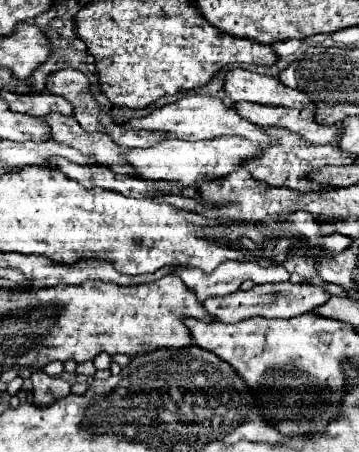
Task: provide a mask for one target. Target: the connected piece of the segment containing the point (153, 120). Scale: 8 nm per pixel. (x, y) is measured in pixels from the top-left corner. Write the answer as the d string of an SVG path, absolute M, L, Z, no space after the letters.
M185 96L173 104L153 110L153 114L149 114L145 118L127 122L127 126L137 128L137 130L141 130L141 128L143 130L161 130L167 134L175 134L179 140L211 140L211 138L221 138L221 136L241 136L247 140L271 144L271 138L263 132L263 128L241 118L237 114L237 110L233 108L233 104L227 104L221 98L209 98L209 96Z

